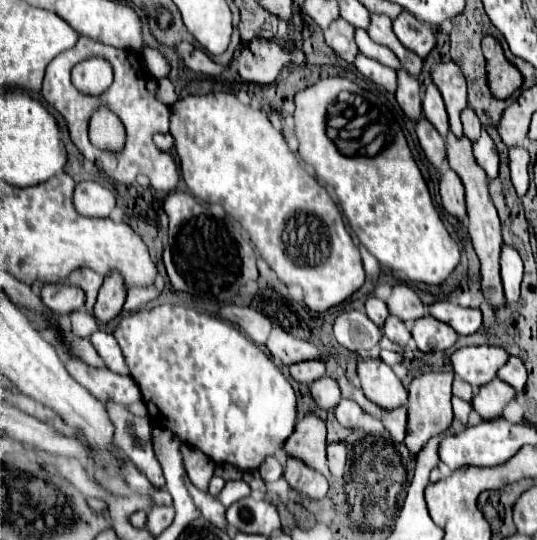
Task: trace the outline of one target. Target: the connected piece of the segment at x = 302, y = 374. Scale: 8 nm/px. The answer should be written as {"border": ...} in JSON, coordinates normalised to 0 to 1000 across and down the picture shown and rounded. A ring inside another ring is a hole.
{"border":[[[579,665],[579,669],[561,669],[561,672],[549,672],[546,680],[538,680],[538,691],[549,706],[557,709],[583,709],[587,702],[601,698],[605,694],[605,672],[598,672],[594,665]]]}

